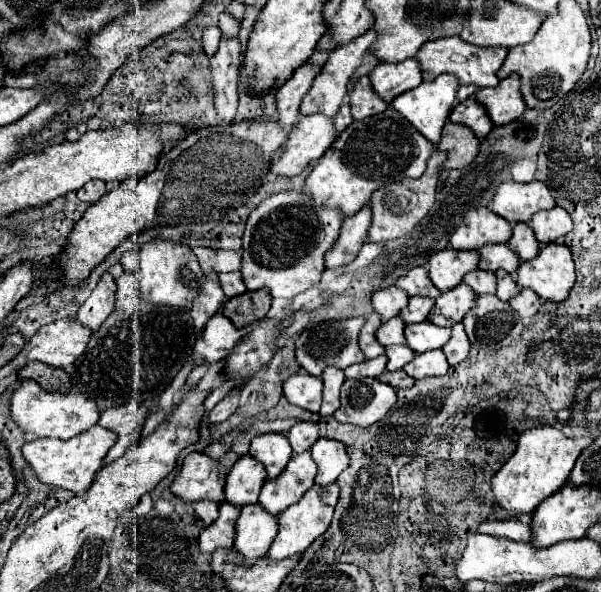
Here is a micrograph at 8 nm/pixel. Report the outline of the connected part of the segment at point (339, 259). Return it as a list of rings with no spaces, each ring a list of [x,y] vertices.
[[[364,205],[354,217],[346,217],[342,221],[340,237],[336,239],[332,249],[328,249],[328,253],[324,255],[324,261],[326,261],[328,269],[348,265],[356,259],[362,243],[366,241],[366,233],[368,233],[368,227],[370,227],[370,217],[372,217],[370,207]]]

